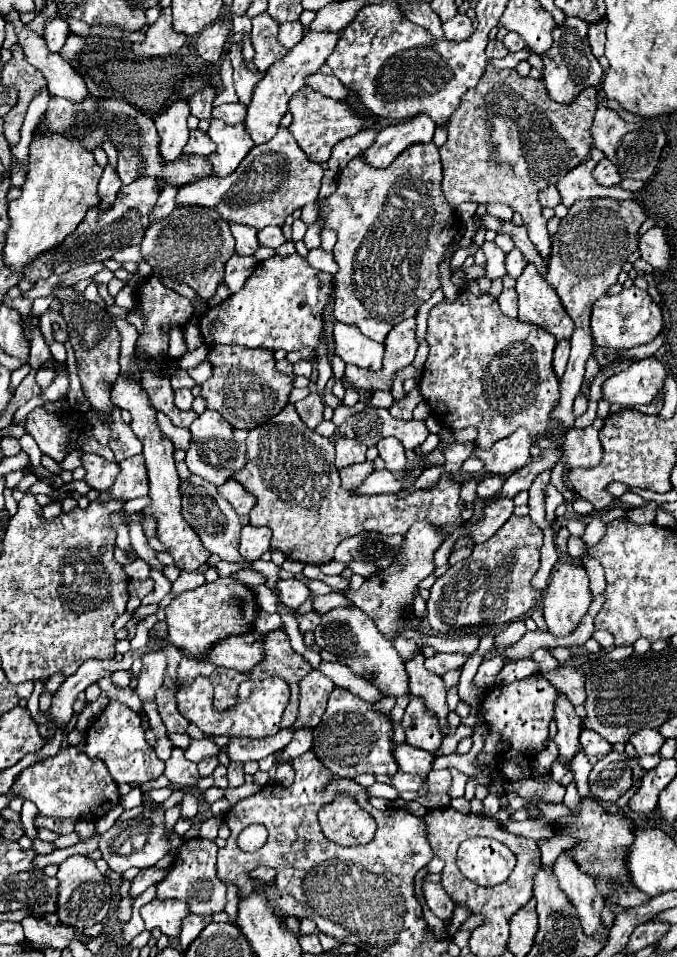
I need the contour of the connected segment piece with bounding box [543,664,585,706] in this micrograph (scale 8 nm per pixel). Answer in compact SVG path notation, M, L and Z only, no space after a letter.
M563 664L561 670L553 670L553 674L543 674L561 694L573 702L573 706L581 706L585 702L585 686L583 686L583 674L569 664Z

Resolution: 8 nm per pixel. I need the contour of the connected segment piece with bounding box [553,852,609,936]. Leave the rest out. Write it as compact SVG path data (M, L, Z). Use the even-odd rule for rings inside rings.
M569 852L561 854L555 860L553 872L559 880L561 890L569 896L571 904L575 906L575 916L581 920L585 934L601 932L603 936L607 936L609 930L601 924L601 918L599 918L605 906L605 898L601 898L601 892L595 886L595 878L579 870L577 862Z

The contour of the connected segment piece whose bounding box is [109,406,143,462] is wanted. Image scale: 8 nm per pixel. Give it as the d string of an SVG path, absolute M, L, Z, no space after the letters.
M117 406L111 408L111 434L109 434L109 448L115 452L115 460L121 462L129 456L135 456L143 450L141 442L135 438L129 424L121 420L121 410Z

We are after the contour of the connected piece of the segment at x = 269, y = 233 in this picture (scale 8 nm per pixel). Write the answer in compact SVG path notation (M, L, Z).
M267 226L267 228L259 230L259 234L257 234L257 240L259 240L259 246L279 248L279 246L285 242L285 236L283 236L281 228L277 228L277 226Z

